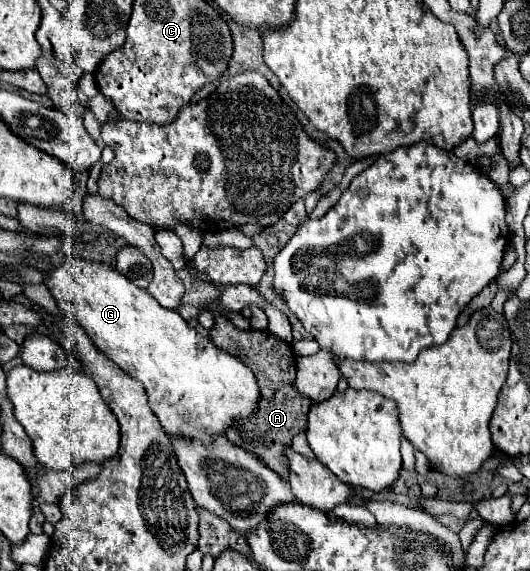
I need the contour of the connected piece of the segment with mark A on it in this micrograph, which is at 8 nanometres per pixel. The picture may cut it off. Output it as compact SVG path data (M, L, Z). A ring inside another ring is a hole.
M216 317L214 327L210 329L210 339L216 347L228 351L230 355L244 361L260 387L260 401L256 405L256 413L248 419L242 419L238 423L232 423L228 431L224 431L224 437L232 443L242 447L244 451L250 451L256 455L266 467L276 471L282 479L288 479L288 459L286 449L290 447L290 441L294 435L304 431L304 411L312 405L310 397L304 397L296 391L294 379L296 379L296 363L290 343L276 339L272 333L266 331L240 331L236 329L226 317Z

